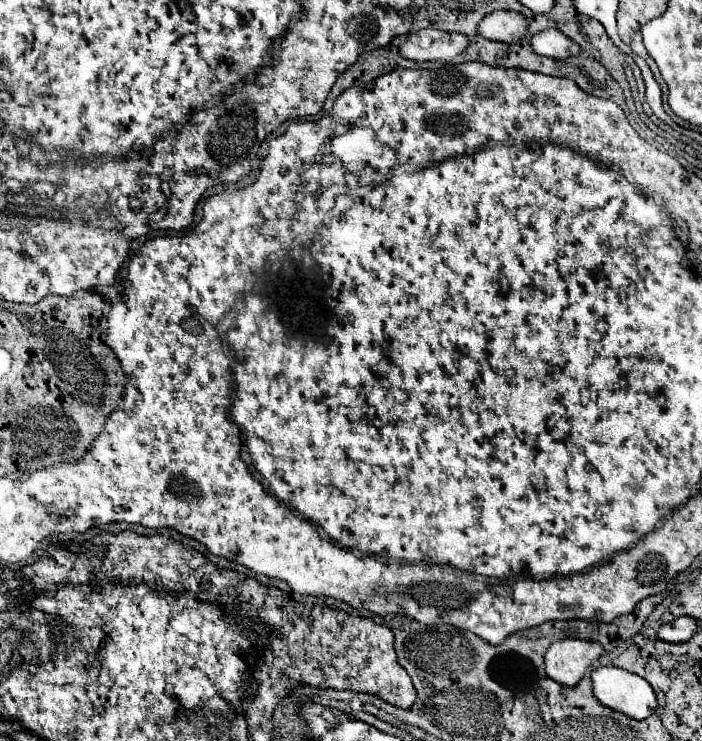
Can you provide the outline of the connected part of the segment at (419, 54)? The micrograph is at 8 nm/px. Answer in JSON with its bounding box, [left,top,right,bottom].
[399,28,469,62]

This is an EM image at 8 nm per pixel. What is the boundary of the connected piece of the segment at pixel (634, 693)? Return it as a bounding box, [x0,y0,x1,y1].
[591,666,657,720]

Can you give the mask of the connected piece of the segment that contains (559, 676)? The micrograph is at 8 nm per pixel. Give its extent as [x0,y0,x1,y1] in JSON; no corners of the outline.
[545,638,603,686]

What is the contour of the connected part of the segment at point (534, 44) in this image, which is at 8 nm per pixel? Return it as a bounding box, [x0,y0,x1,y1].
[531,28,581,60]

